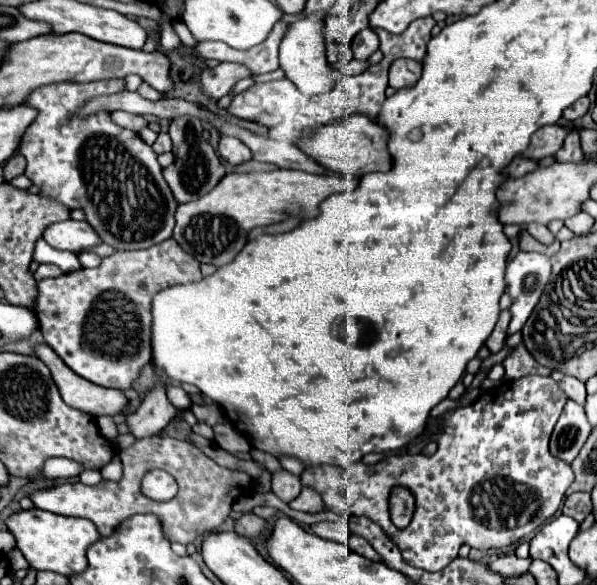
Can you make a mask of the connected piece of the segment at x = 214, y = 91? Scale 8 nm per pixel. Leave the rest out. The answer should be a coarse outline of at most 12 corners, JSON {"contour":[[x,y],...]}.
{"contour":[[239,64],[203,68],[201,90],[223,98],[237,80],[251,76]]}

